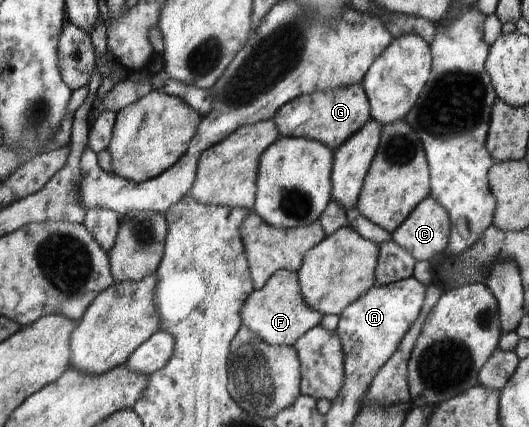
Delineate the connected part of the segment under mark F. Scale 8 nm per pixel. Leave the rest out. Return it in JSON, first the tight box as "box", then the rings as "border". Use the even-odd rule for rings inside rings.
{"box":[240,270,322,346],"border":[[[288,270],[274,272],[267,284],[260,290],[254,290],[240,308],[242,326],[260,336],[268,346],[293,346],[306,332],[319,326],[322,314],[308,308],[300,296],[297,274]]]}

